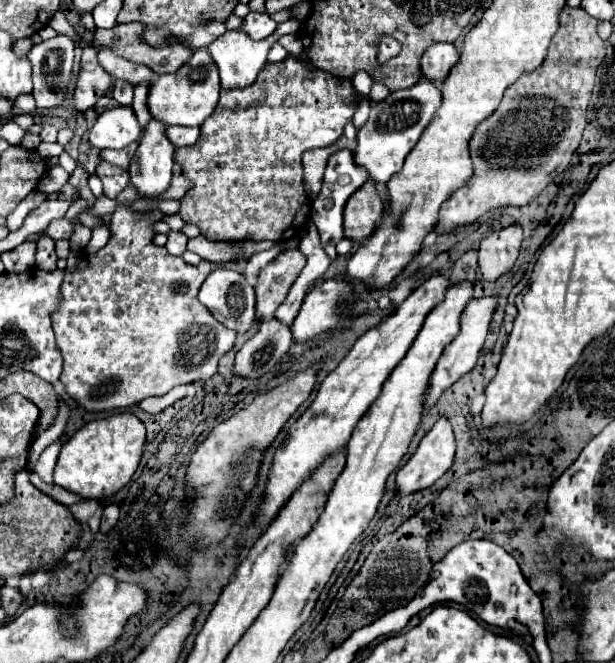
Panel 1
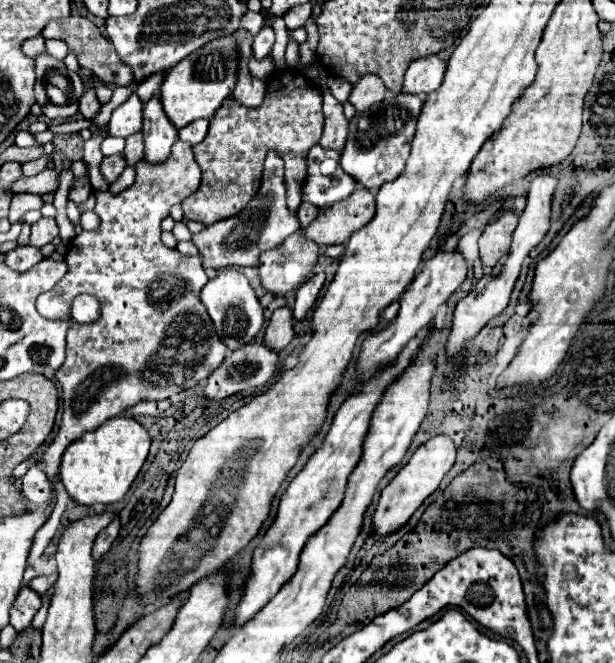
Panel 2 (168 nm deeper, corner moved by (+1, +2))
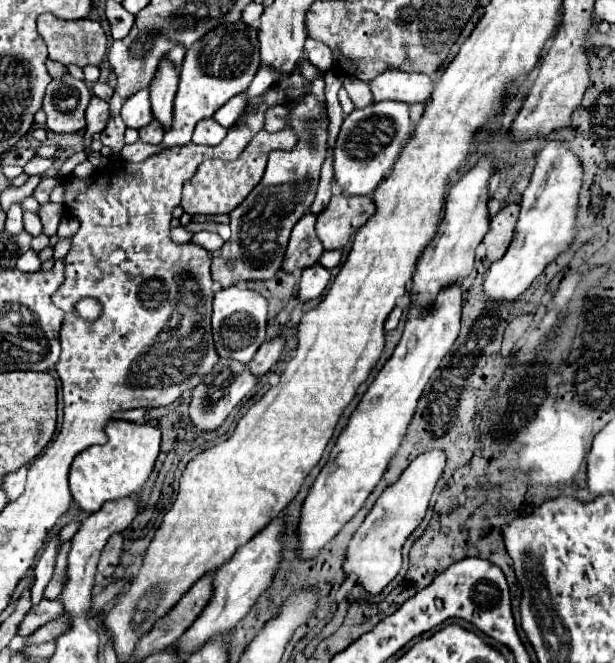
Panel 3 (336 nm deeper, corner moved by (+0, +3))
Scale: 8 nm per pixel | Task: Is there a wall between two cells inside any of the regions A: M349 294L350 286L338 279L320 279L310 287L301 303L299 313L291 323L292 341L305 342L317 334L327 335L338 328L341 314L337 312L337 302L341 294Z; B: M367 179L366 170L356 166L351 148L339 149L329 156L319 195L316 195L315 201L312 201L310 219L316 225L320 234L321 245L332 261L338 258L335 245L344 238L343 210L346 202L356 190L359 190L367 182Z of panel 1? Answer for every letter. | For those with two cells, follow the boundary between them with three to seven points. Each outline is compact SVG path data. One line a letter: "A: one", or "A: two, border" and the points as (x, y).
A: one
B: one

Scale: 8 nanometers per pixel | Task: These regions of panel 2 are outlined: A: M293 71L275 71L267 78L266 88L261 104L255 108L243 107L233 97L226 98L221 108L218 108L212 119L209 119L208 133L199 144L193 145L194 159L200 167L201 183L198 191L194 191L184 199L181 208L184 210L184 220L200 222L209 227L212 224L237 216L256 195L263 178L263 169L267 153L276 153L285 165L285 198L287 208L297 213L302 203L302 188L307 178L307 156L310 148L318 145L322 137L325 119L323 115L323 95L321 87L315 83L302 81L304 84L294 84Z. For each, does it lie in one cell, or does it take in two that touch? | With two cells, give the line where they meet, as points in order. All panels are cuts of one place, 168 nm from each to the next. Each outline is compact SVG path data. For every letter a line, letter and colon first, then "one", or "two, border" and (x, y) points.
A: one

